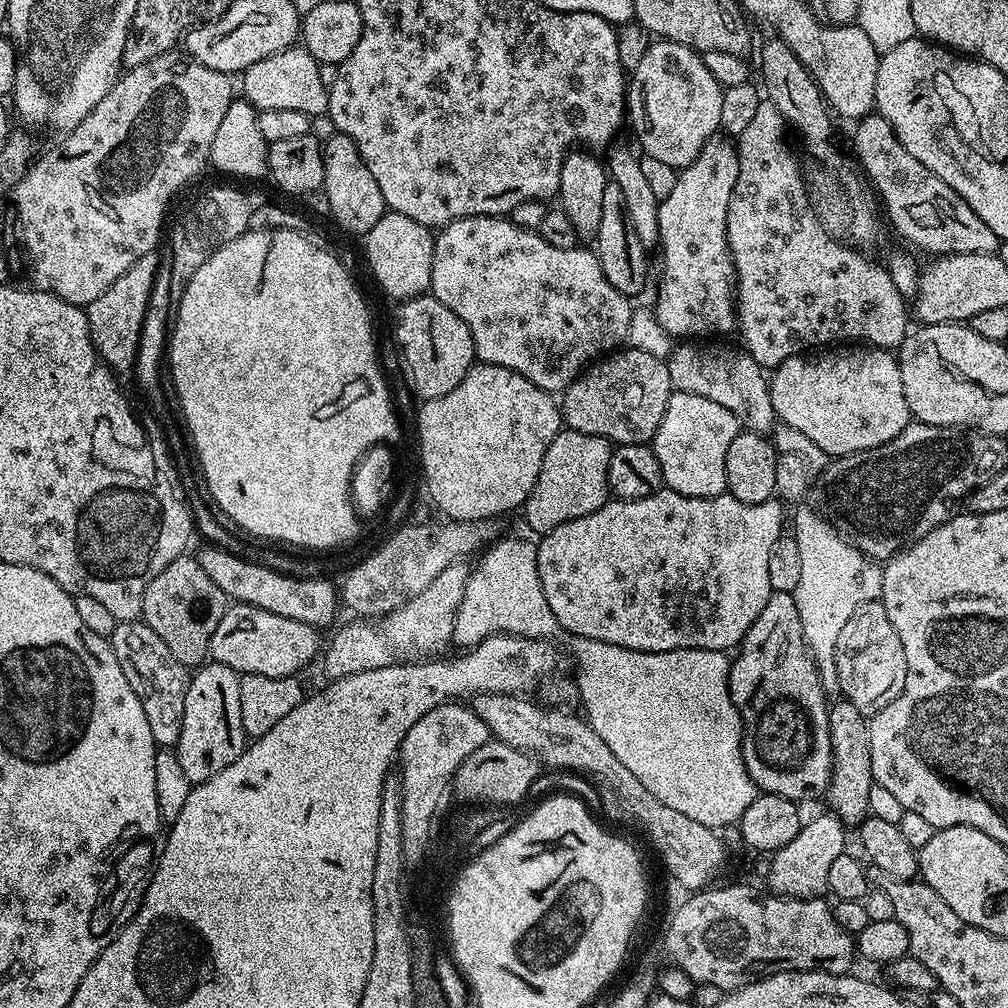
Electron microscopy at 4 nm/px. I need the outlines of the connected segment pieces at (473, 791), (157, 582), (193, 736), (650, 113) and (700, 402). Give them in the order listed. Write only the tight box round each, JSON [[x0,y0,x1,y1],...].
[[451,738,542,806],[142,554,230,670],[174,662,245,786],[626,39,724,170],[650,391,740,500]]

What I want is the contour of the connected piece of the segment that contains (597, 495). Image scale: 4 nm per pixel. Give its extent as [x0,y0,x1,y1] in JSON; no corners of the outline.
[522,430,613,534]

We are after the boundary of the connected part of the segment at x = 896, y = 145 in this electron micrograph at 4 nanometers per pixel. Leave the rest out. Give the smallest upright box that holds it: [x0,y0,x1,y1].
[852,114,1001,254]

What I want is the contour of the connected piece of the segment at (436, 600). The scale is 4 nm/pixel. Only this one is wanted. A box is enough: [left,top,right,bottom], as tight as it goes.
[322,562,469,681]

